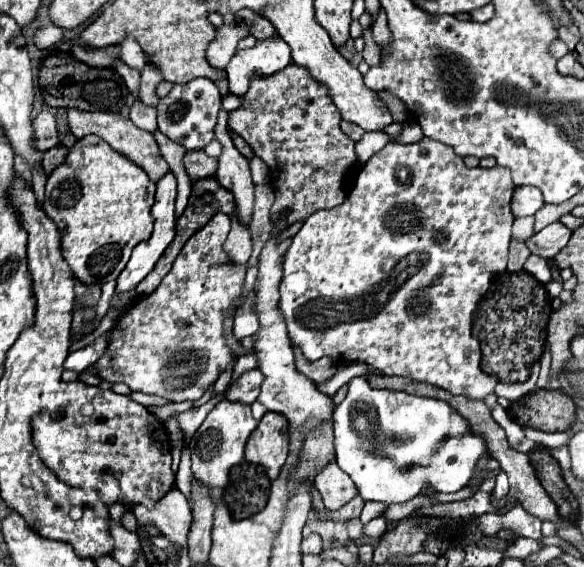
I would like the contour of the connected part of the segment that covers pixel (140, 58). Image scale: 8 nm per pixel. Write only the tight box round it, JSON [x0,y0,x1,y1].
[117,36,147,70]

